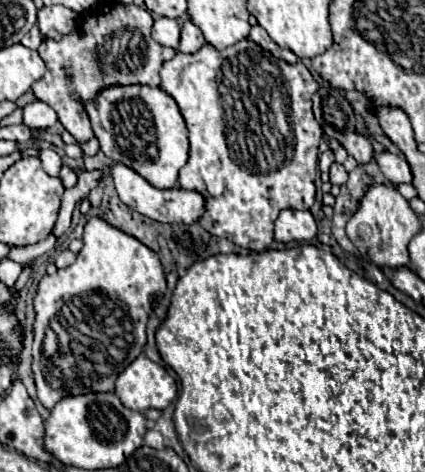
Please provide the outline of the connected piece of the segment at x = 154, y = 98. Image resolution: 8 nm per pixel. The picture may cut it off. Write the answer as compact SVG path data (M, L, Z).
M110 85L110 89L102 89L94 101L86 101L86 113L106 157L134 169L156 189L172 189L176 185L178 171L188 161L188 129L176 101L164 89L150 85Z

